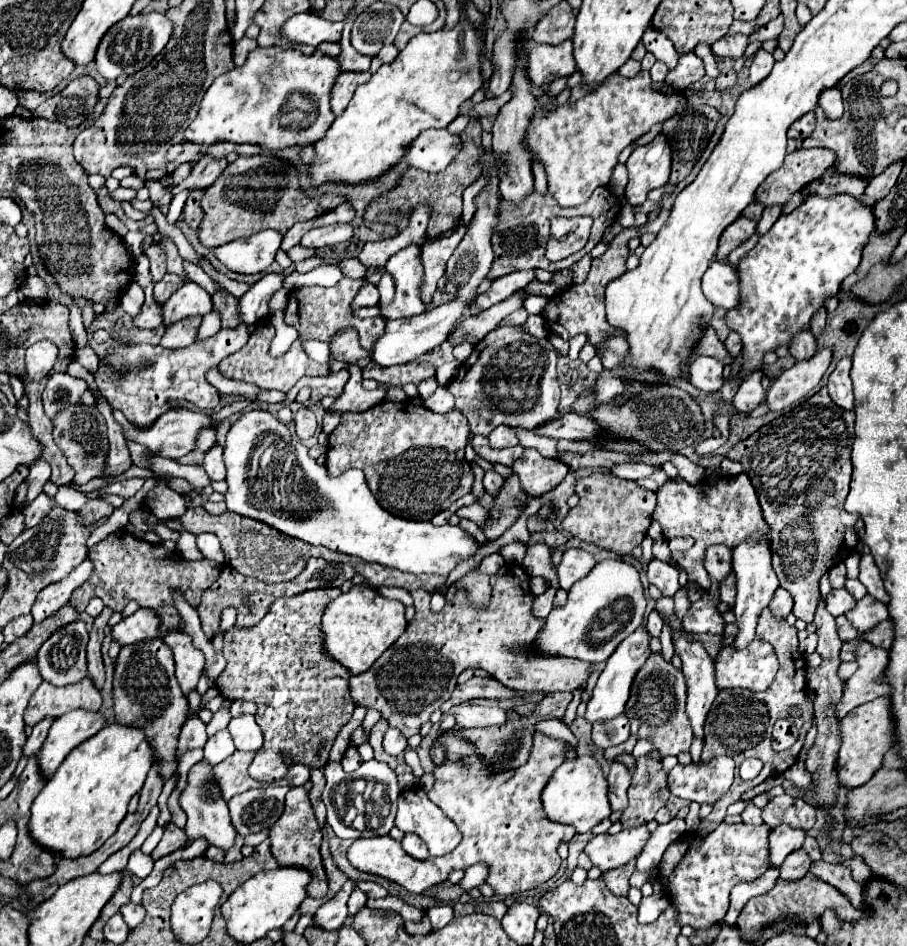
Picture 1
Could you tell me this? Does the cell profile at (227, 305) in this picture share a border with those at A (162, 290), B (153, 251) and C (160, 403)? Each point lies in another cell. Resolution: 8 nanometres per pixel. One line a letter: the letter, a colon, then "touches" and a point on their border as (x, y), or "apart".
A: apart
B: apart
C: touches (229, 328)

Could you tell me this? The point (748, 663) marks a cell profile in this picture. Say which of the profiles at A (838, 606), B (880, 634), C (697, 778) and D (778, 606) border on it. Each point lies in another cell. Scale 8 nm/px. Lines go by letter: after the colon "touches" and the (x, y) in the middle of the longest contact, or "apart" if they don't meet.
A: apart
B: apart
C: apart
D: apart

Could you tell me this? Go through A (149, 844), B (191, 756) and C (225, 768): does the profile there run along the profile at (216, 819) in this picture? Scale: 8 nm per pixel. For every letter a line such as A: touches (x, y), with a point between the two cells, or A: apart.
A: apart
B: touches (188, 772)
C: touches (218, 784)

